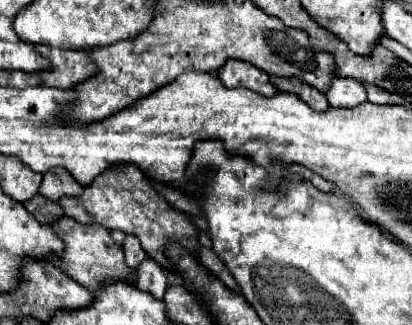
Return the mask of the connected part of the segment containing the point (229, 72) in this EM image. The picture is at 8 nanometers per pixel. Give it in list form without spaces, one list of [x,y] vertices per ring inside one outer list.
[[[226,60],[226,64],[218,70],[218,78],[226,88],[238,88],[248,86],[254,88],[258,94],[262,94],[264,86],[268,84],[268,74],[258,70],[256,66],[250,66],[242,60]]]

